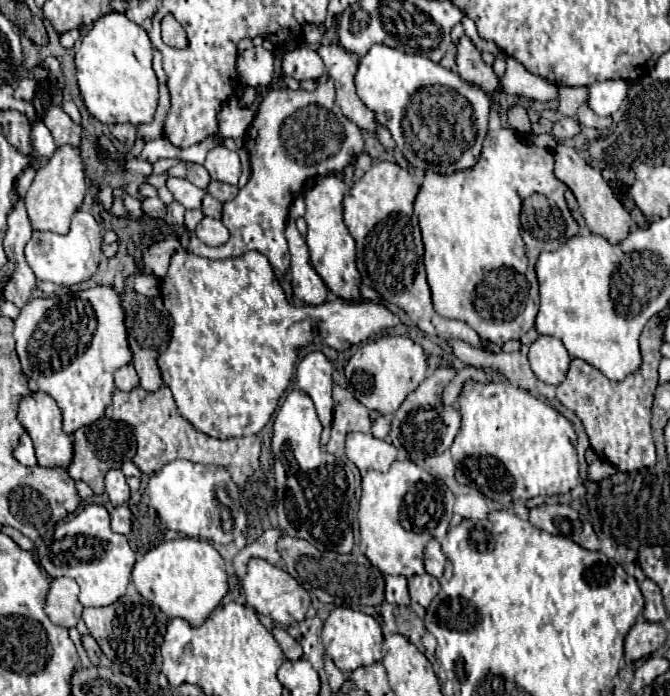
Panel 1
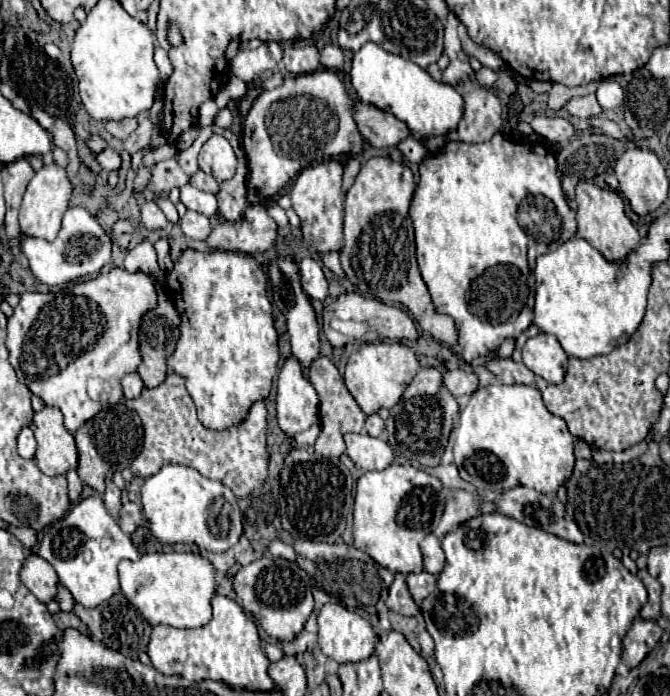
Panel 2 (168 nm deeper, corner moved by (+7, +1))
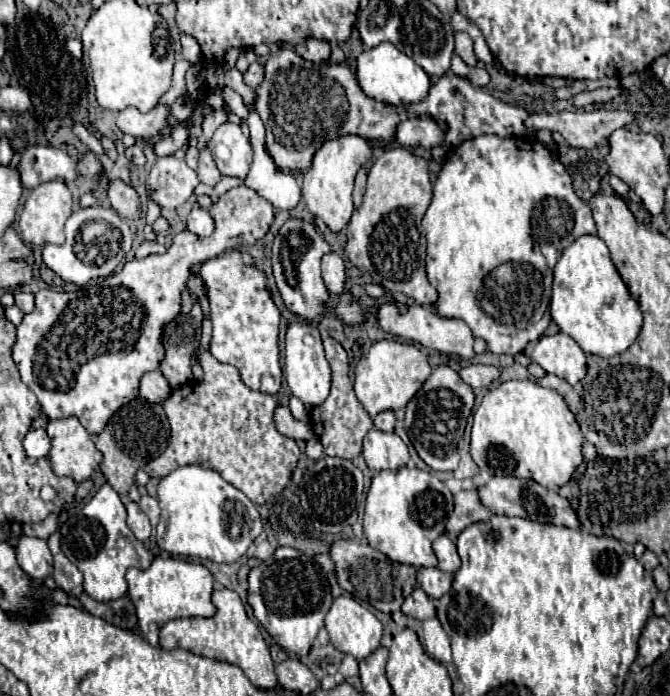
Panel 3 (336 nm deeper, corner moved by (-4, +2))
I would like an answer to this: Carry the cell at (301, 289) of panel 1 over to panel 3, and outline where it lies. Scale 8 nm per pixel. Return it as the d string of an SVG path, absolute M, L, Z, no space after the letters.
M329 252L323 256L321 262L321 270L323 270L323 282L329 294L341 294L345 288L345 266L343 260L335 254Z

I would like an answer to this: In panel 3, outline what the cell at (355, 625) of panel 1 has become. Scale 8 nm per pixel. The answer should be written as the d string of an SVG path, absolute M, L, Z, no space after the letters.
M351 596L333 600L325 618L325 628L331 636L331 644L357 660L367 658L367 654L373 654L381 646L381 622Z

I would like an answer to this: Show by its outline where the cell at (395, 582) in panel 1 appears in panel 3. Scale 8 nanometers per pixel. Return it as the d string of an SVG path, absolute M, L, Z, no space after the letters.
M415 588L405 598L401 610L403 610L403 614L413 616L417 620L425 620L425 618L433 618L435 616L435 604L433 604L433 600L429 600L429 596L421 588Z

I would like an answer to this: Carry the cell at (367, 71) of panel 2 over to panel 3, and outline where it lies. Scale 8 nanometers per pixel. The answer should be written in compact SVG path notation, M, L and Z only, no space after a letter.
M381 42L379 46L361 52L357 58L357 80L361 90L377 100L387 104L417 104L423 102L431 88L429 74L417 66L409 56L405 56L401 50L397 50L391 42Z

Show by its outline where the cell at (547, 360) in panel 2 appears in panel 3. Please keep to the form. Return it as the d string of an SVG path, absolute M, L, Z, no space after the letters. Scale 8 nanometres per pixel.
M557 332L553 336L543 336L537 342L531 360L537 362L545 372L559 376L573 386L579 380L583 380L587 372L585 352L569 334L563 332Z

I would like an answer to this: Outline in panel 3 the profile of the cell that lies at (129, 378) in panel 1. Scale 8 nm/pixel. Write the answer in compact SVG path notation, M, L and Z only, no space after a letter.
M159 370L143 374L139 380L139 396L145 398L147 402L163 402L171 394L171 388L165 380L165 376Z

